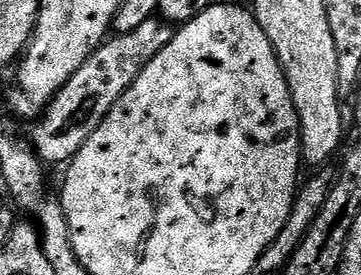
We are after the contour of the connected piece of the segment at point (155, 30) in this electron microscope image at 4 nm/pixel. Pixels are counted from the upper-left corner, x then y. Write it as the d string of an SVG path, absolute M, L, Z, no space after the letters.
M155 16L139 24L135 32L114 33L106 37L96 52L87 56L83 68L79 68L79 72L75 72L75 76L71 76L71 80L67 80L63 88L59 88L59 92L46 106L44 114L36 119L34 126L37 127L33 130L33 138L31 137L36 157L46 164L72 162L83 144L87 144L95 128L99 128L107 112L111 112L113 105L127 93L131 84L135 84L145 65L159 56L159 52L163 52L167 44L171 44L174 33L174 27L170 23Z

